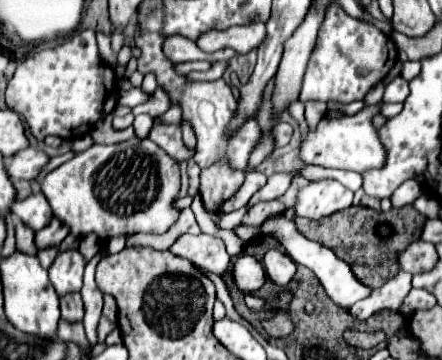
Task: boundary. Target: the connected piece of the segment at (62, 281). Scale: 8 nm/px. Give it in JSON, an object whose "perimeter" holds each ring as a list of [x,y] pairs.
{"perimeter":[[[76,249],[64,251],[56,257],[52,267],[48,269],[48,275],[50,275],[50,283],[54,285],[58,297],[68,295],[68,293],[78,293],[82,289],[84,265],[86,263]]]}

